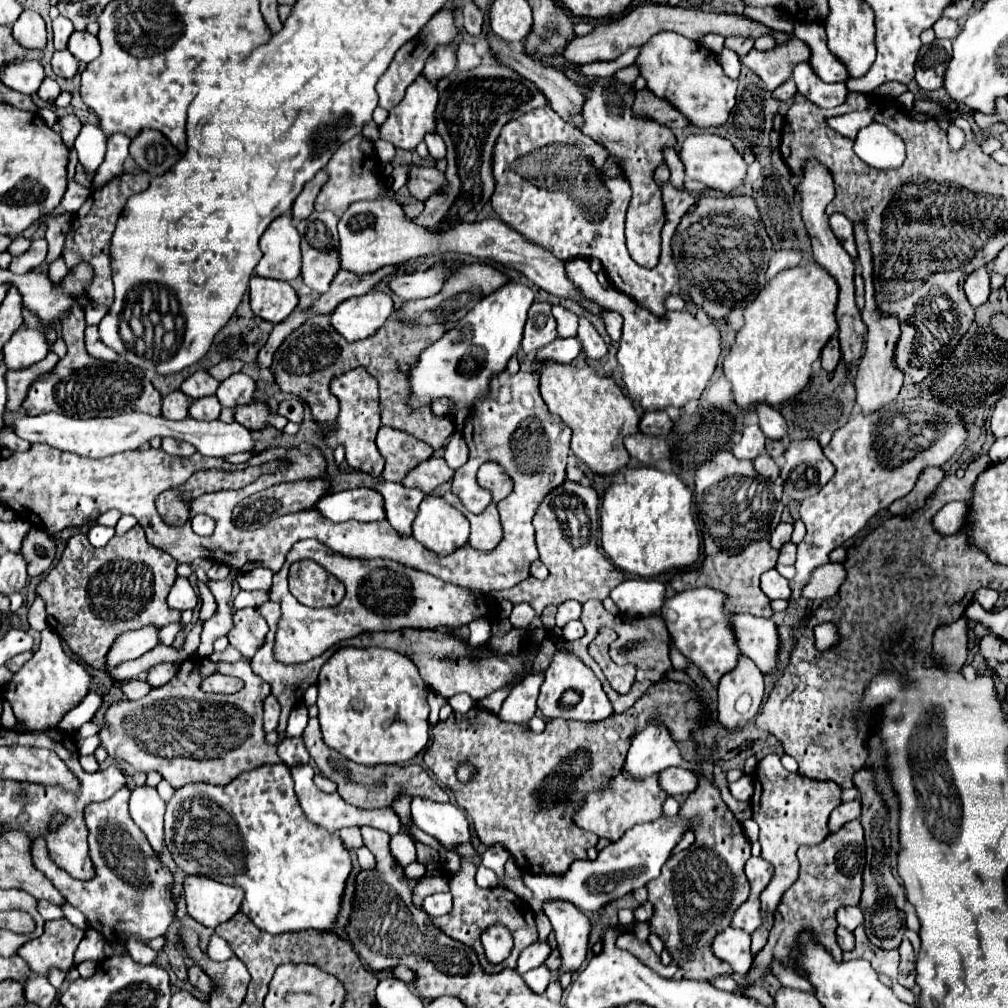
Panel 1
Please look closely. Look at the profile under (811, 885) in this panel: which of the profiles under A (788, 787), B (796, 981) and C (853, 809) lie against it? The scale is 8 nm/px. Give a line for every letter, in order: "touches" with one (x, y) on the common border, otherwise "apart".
A: touches (788, 888)
B: touches (780, 963)
C: touches (843, 825)

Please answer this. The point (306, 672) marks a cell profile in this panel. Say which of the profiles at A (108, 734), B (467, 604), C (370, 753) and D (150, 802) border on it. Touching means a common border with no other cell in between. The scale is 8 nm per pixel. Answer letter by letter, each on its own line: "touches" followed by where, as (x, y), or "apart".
A: touches (260, 677)
B: touches (275, 635)
C: touches (320, 670)
D: apart

